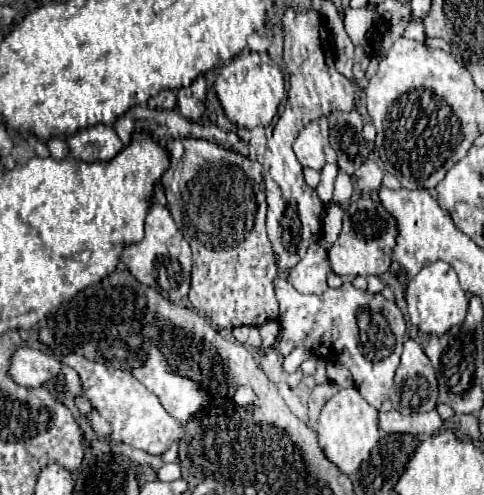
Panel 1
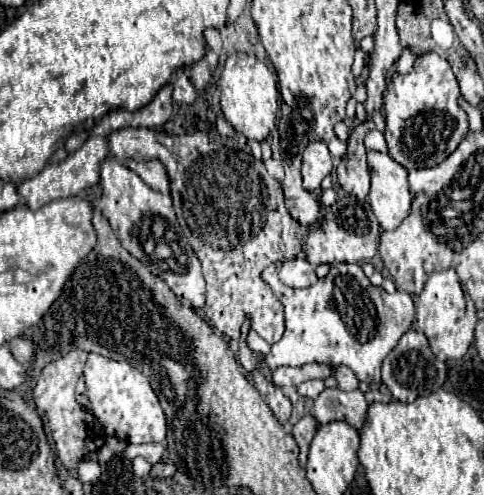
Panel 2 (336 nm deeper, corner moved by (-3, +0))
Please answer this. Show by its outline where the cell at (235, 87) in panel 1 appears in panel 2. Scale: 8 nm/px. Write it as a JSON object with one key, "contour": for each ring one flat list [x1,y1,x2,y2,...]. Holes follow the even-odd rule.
{"contour":[[233,53,225,63,219,85,221,85,221,111,225,119,233,125,237,133,245,135,247,139,263,141,277,125,279,111,277,77,255,55]]}

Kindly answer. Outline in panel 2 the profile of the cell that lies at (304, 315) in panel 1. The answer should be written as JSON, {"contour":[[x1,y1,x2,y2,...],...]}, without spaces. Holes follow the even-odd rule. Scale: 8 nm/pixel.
{"contour":[[357,263,333,265,327,277,307,289,283,285,277,277,277,265,269,265,263,271,263,281,271,285,285,309,285,333,271,345,271,353,265,357,269,369,305,363,347,365,359,381,379,381,381,361,391,353,415,317,409,293,397,291,389,295,381,287,373,287]]}

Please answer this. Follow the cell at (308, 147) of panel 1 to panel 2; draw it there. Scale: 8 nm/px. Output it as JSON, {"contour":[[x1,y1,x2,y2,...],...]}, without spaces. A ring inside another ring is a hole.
{"contour":[[313,141,303,151,303,187,307,191,319,191,321,181,333,171,333,159,329,155,327,143]]}

